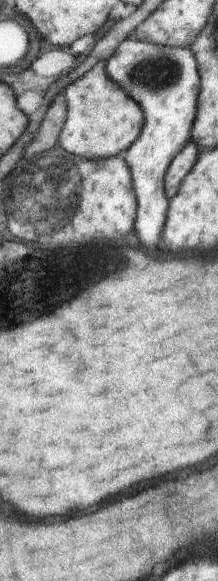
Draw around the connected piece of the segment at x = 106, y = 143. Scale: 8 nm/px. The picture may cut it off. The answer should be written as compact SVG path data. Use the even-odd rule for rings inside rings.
M105 63L75 80L63 90L67 106L66 122L58 146L80 158L98 160L123 154L141 134L144 118L141 108L105 74Z

